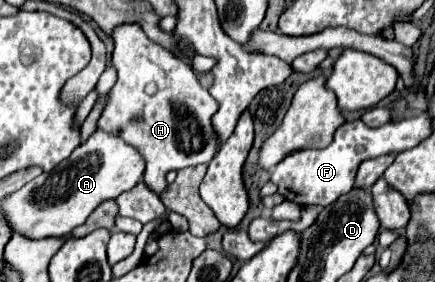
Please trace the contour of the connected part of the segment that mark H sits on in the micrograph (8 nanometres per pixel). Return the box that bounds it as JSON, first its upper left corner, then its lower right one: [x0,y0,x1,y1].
[97,24,217,194]

